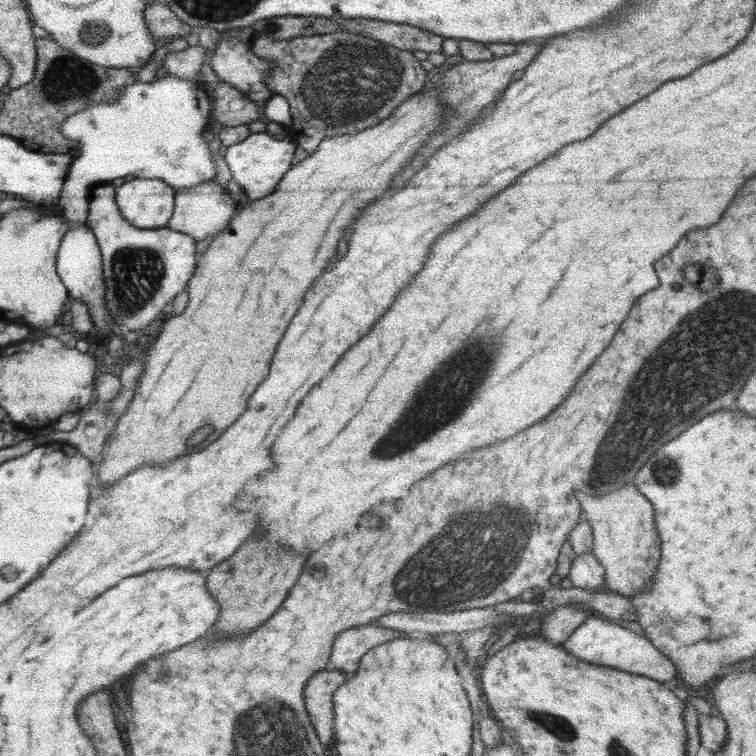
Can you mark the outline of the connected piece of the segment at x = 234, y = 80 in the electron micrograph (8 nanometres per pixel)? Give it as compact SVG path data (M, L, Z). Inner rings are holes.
M222 34L213 52L208 65L224 83L236 87L253 102L268 100L275 94L264 84L264 77L274 64L256 56L248 38L238 40L230 34Z

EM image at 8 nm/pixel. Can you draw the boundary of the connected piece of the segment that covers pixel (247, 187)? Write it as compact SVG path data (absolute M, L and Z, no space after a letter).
M267 131L254 132L242 139L242 142L227 146L223 159L231 170L232 179L240 184L250 202L265 198L275 190L278 182L290 171L296 147L297 144L292 138L276 140Z

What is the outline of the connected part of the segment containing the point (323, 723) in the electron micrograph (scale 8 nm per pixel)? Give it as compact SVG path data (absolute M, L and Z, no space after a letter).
M327 669L316 672L304 688L304 704L306 712L310 716L310 722L320 738L322 744L328 744L332 740L332 696L346 681L345 675L338 670Z

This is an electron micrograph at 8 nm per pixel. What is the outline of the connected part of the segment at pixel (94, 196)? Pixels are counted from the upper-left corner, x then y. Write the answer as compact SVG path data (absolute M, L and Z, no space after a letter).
M98 184L98 186L91 191L88 219L84 224L93 230L95 238L97 239L97 246L99 247L100 254L102 256L102 276L104 276L104 284L106 284L104 300L106 300L106 308L108 308L107 312L109 313L111 320L114 322L115 328L116 326L122 326L122 328L128 328L130 331L138 330L143 337L148 332L152 333L164 319L163 311L164 308L168 306L168 303L172 302L177 294L187 290L188 281L194 274L194 269L197 266L198 256L195 253L196 242L193 239L190 239L188 234L176 232L176 230L172 230L167 226L159 229L139 229L138 227L132 226L119 212L115 201L115 189L110 184Z

